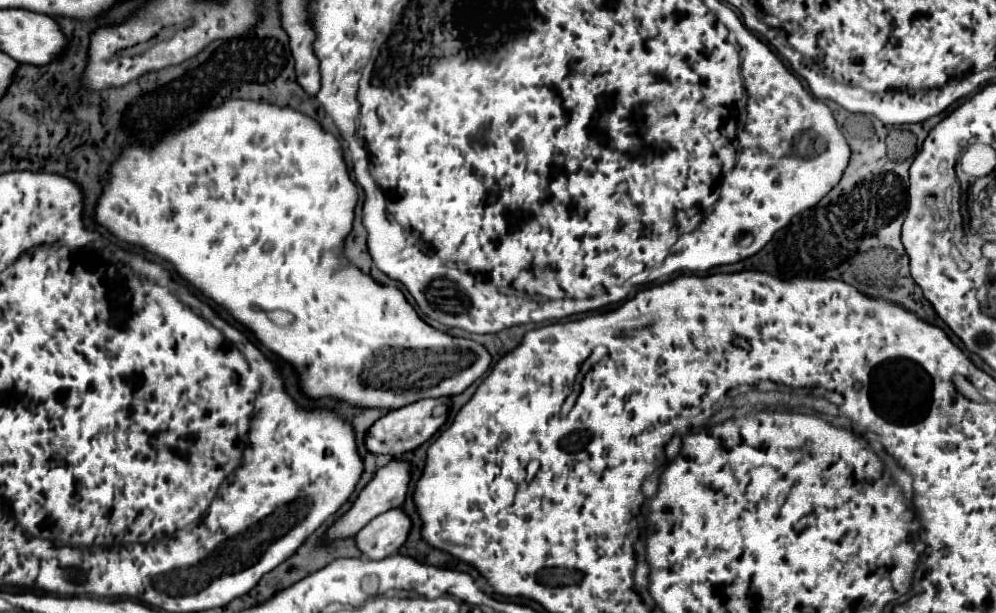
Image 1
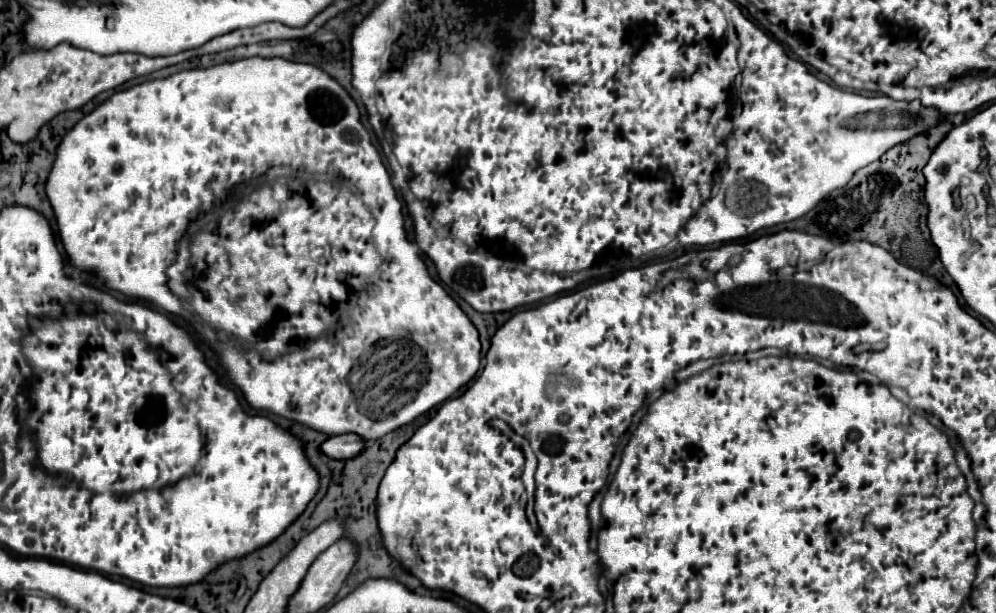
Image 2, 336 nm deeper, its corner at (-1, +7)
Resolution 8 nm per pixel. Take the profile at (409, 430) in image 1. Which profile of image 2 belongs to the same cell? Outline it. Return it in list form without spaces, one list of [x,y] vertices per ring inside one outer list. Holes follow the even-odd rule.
[[[342,434],[342,436],[330,436],[322,446],[322,454],[334,460],[344,460],[348,456],[356,456],[360,448],[364,448],[364,440],[360,440],[356,434]]]

